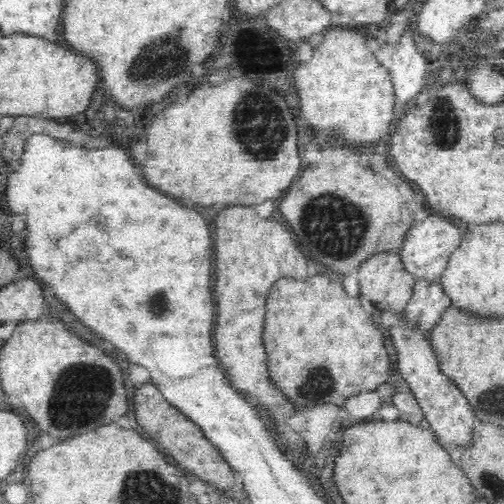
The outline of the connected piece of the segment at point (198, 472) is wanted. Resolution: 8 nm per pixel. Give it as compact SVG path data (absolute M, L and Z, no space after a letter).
M152 381L135 387L131 400L137 424L151 436L152 440L160 442L168 450L179 467L191 477L208 483L211 490L233 492L236 472L226 462L220 449L193 420L190 420L179 408L170 404Z

